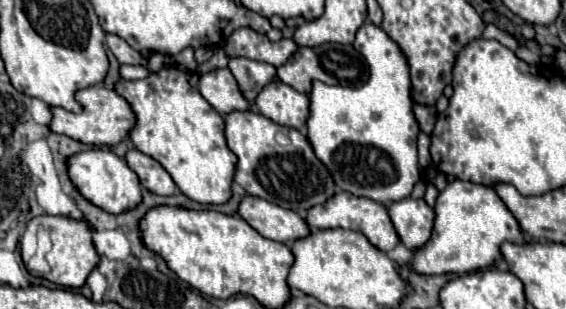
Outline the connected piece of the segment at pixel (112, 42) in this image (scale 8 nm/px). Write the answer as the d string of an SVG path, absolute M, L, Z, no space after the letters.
M108 34L106 36L106 46L110 48L110 52L116 56L116 60L120 64L146 64L146 58L136 52L134 48L130 48L120 36L114 36L114 34Z

